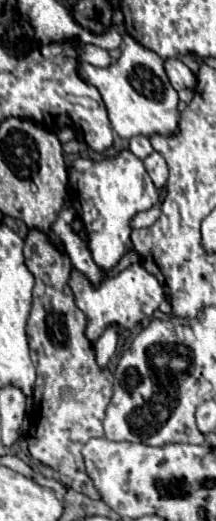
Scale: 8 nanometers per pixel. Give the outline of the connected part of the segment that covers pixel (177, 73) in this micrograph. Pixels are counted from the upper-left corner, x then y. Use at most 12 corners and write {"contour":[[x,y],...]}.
{"contour":[[178,58],[164,68],[176,92],[194,88],[194,74]]}

